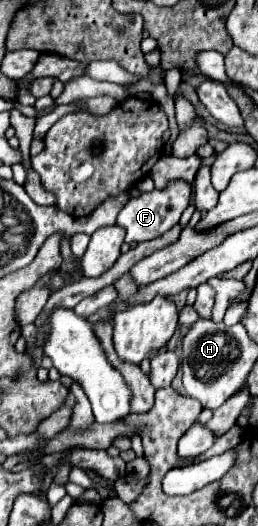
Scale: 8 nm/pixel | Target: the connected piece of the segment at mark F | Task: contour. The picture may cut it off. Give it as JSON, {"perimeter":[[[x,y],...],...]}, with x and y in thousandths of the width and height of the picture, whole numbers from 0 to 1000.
{"perimeter":[[[667,340],[651,344],[636,359],[589,359],[574,367],[543,367],[535,375],[512,375],[465,401],[450,424],[488,435],[496,466],[581,458],[636,447],[651,435],[667,435],[698,420],[698,409],[736,390],[736,378],[744,378],[744,352],[713,340]]]}

